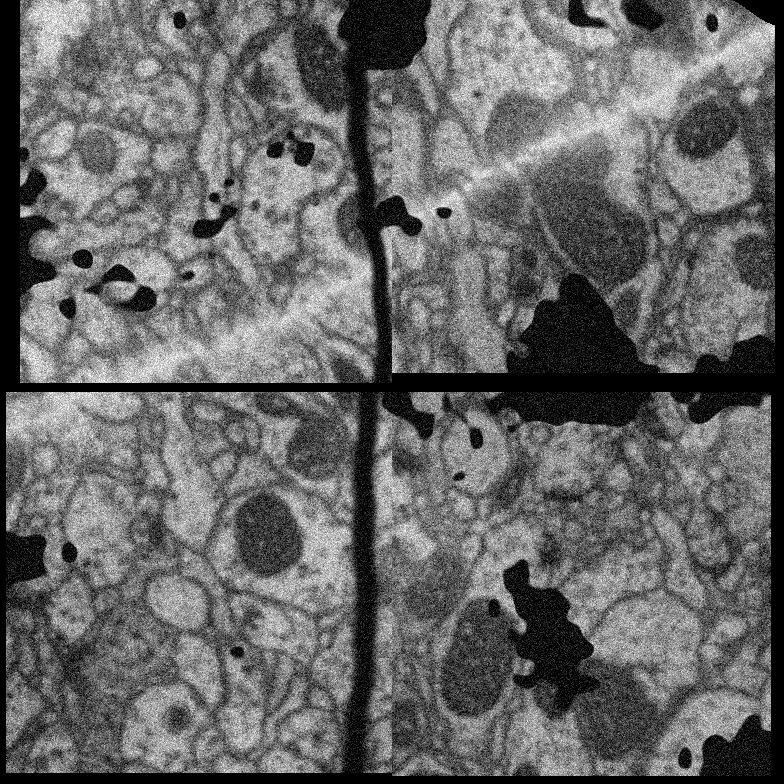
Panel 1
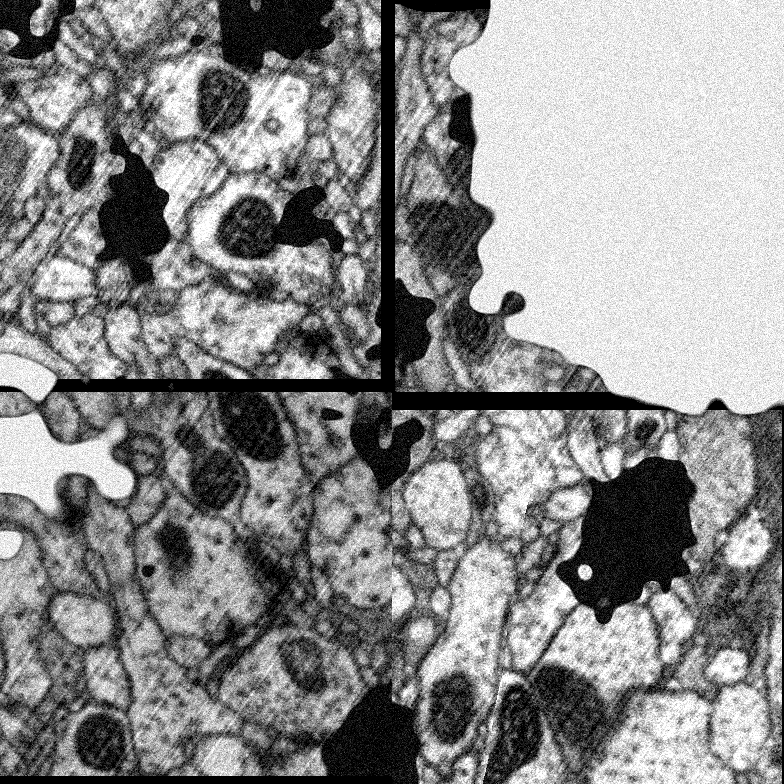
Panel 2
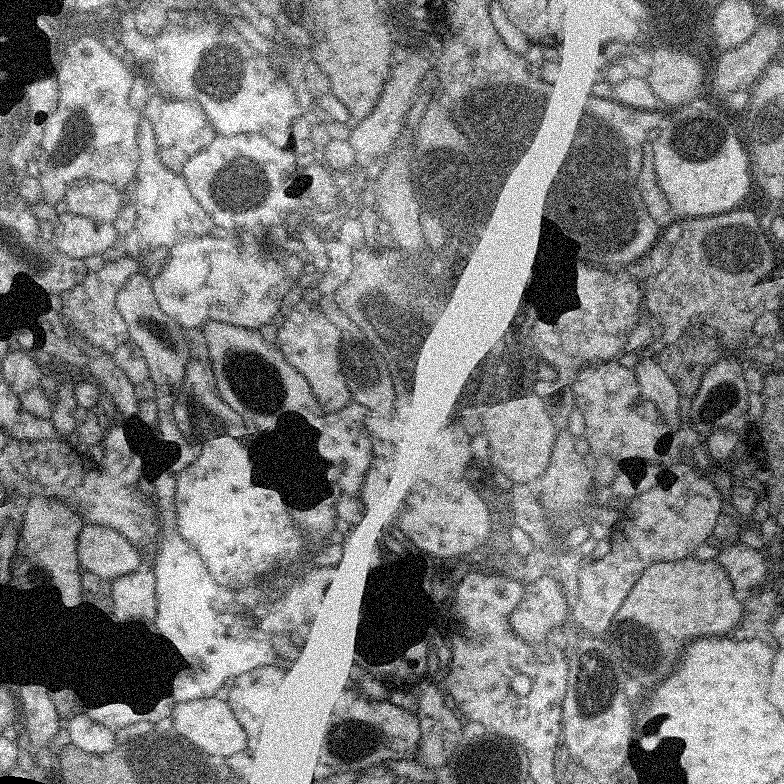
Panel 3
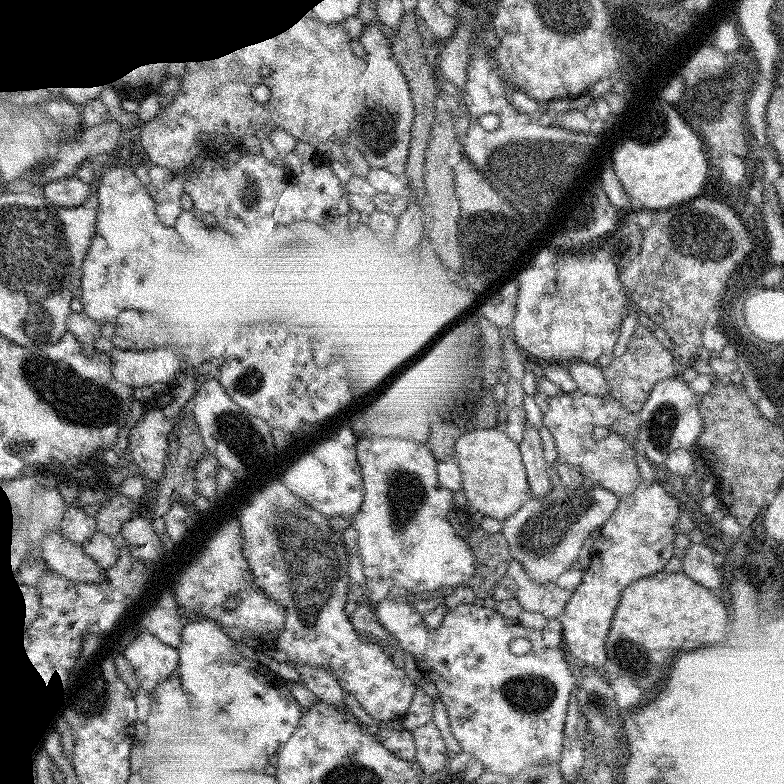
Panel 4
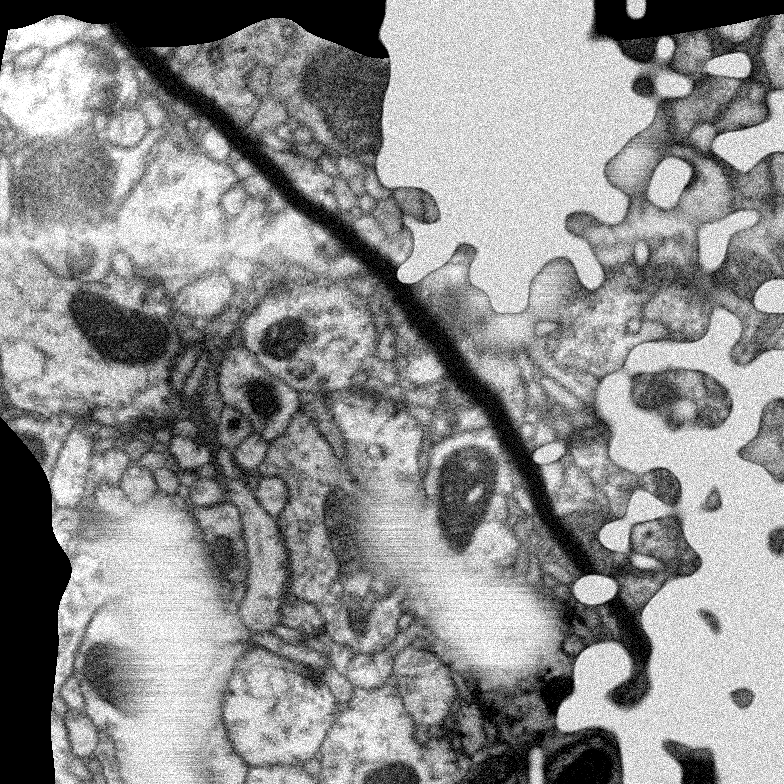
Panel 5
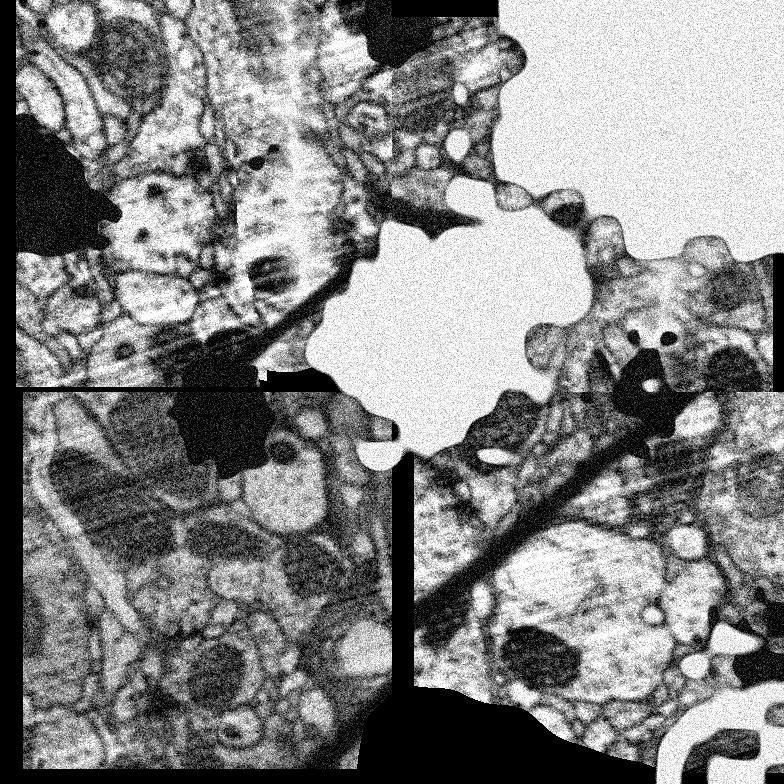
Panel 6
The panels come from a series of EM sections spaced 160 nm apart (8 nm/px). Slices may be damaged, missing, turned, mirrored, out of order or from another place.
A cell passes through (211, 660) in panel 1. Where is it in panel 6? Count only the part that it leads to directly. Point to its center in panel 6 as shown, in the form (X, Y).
(83, 118)

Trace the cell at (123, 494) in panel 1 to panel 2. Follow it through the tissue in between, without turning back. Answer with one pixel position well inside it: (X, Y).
(19, 592)

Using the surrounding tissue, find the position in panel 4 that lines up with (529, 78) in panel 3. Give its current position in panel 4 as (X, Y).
(553, 130)

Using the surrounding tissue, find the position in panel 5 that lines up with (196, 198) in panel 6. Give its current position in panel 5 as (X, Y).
(301, 686)

